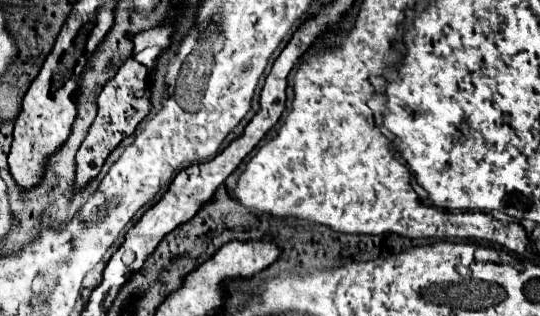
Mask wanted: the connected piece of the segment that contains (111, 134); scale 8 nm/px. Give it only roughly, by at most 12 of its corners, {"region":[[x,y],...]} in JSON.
{"region":[[125,61],[99,93],[97,117],[77,151],[75,189],[151,111],[143,65]]}

